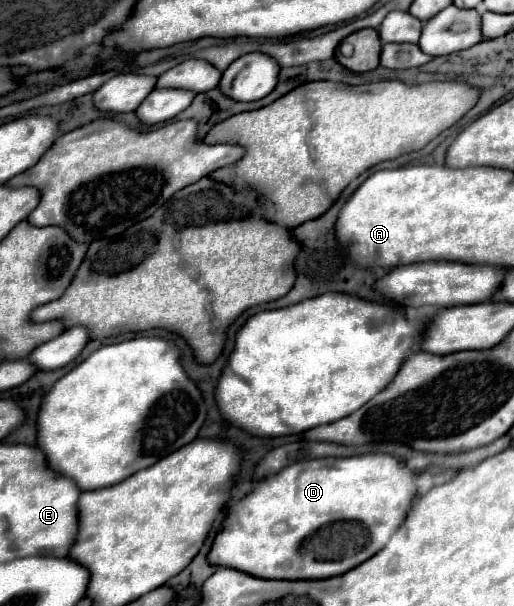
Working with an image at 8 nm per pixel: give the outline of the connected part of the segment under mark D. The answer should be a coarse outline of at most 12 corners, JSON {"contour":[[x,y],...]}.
{"contour":[[300,461],[228,515],[208,561],[328,579],[376,555],[420,473]]}

